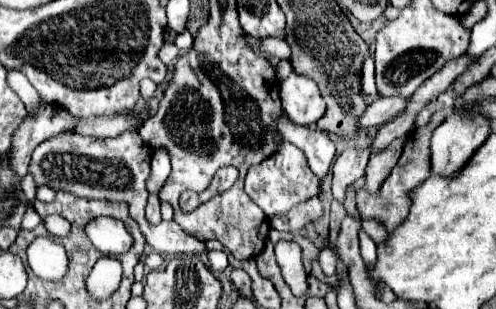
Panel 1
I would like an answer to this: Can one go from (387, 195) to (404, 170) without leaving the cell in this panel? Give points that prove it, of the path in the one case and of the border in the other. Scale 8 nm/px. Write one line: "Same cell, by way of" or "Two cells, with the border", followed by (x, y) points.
Same cell, by way of (393, 180)

